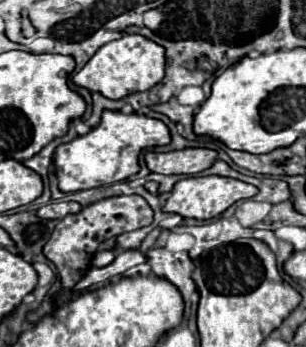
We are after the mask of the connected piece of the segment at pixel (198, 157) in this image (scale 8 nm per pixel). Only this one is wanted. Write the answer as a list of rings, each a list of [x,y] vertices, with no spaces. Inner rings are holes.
[[[187,147],[179,151],[167,153],[145,153],[145,163],[153,173],[163,175],[197,175],[209,169],[217,159],[217,151],[201,149],[201,147]]]

